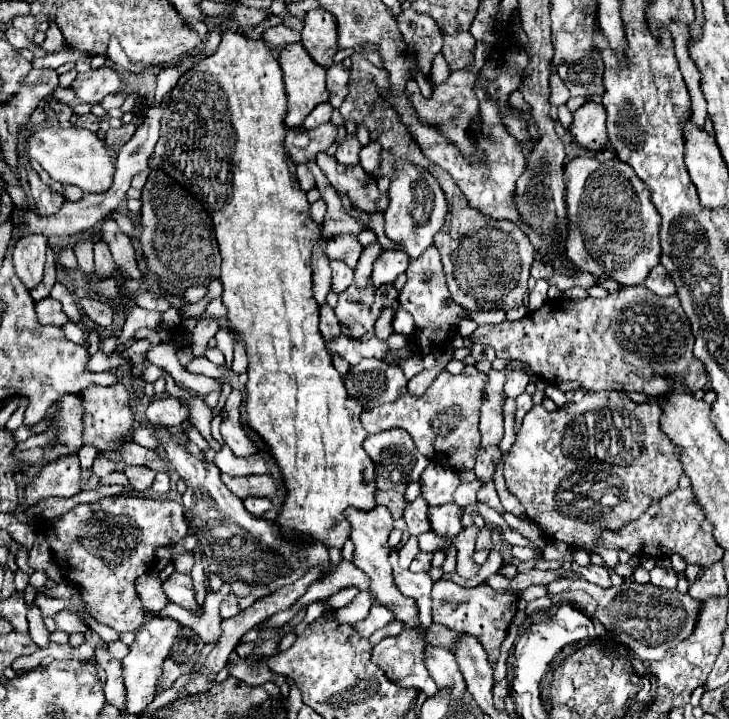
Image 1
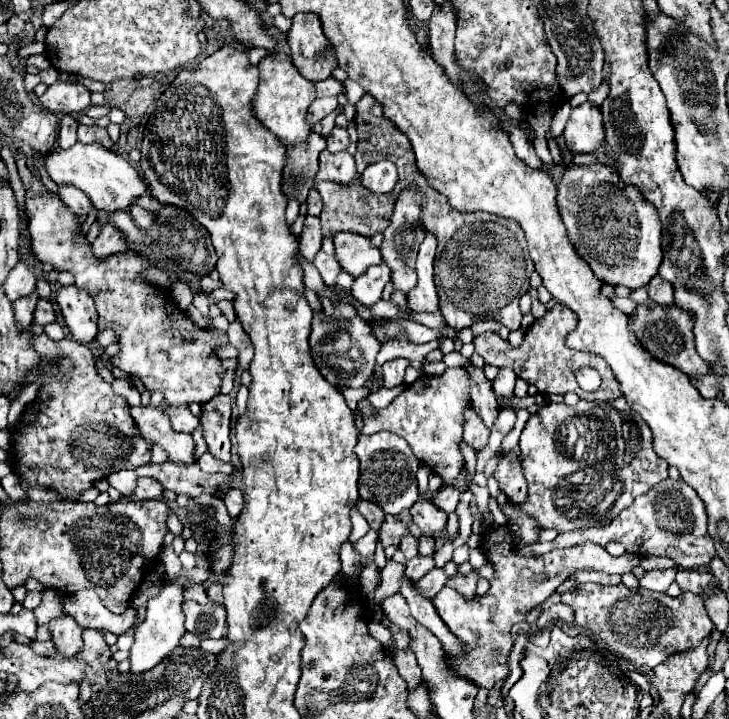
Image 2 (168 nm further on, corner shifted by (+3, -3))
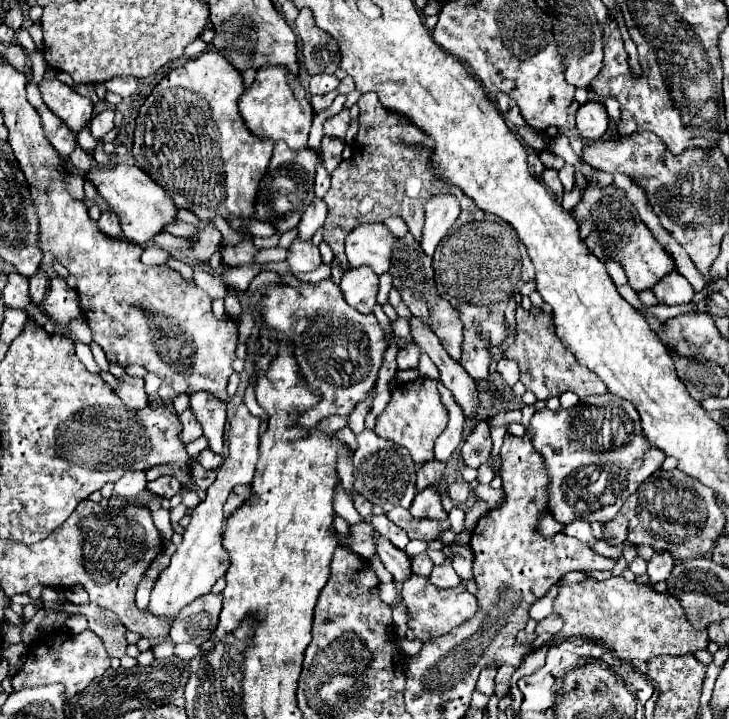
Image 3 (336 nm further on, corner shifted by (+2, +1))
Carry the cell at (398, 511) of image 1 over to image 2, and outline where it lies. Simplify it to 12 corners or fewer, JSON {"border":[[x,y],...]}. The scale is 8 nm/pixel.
{"border":[[358,502],[358,512],[372,530],[382,522],[382,510],[370,502]]}

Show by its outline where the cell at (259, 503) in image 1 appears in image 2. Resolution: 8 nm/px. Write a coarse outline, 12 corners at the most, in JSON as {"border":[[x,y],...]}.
{"border":[[238,488],[224,496],[226,510],[232,518],[242,510],[244,498]]}

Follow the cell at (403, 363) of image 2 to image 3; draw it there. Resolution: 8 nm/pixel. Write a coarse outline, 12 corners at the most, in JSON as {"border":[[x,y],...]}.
{"border":[[417,344],[397,352],[397,370],[409,370],[419,364]]}

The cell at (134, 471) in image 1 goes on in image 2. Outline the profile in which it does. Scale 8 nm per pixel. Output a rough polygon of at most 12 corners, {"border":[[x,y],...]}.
{"border":[[138,478],[130,500],[162,498],[164,488],[154,478]]}

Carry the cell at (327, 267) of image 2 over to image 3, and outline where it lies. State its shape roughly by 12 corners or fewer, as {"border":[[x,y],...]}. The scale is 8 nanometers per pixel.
{"border":[[295,240],[289,248],[289,272],[321,266],[321,252],[311,242]]}

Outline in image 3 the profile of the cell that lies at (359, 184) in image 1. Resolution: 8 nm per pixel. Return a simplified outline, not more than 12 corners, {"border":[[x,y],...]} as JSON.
{"border":[[323,136],[321,164],[329,174],[341,164],[343,140]]}

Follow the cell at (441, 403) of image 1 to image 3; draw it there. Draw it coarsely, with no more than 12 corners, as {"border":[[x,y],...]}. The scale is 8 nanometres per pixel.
{"border":[[417,378],[391,390],[375,434],[419,464],[447,428],[439,380]]}

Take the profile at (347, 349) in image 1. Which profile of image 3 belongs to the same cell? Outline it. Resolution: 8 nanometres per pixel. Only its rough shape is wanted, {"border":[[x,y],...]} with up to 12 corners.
{"border":[[331,278],[267,288],[261,316],[323,400],[351,414],[389,342]]}

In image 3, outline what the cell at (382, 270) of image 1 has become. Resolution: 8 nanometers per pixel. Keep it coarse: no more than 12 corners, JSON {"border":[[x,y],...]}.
{"border":[[371,268],[345,270],[339,288],[367,314],[377,304],[379,276]]}

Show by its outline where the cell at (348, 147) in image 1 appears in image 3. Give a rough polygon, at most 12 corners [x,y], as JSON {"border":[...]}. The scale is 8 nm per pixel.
{"border":[[349,110],[325,120],[325,134],[345,138],[349,130]]}

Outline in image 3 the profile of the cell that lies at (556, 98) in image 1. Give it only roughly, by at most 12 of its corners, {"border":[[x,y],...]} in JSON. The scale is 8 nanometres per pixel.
{"border":[[547,168],[543,182],[557,196],[563,194],[557,170]]}

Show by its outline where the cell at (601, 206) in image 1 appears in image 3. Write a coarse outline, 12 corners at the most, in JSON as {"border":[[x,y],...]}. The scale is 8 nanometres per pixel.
{"border":[[587,184],[569,212],[635,292],[675,268],[625,190]]}

